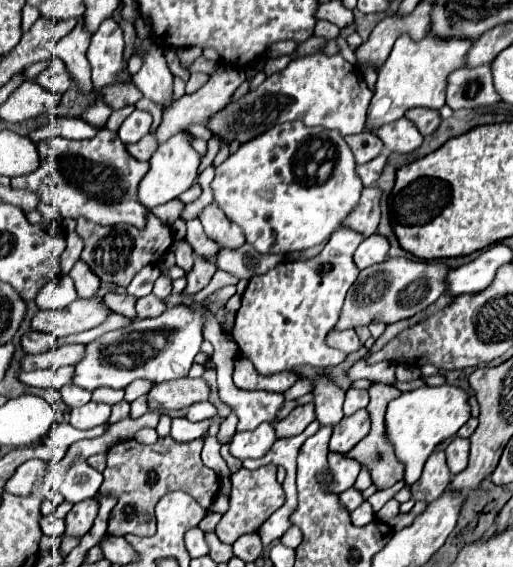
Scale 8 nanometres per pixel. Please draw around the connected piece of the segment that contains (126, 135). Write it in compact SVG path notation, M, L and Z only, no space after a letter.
M135 110L131 116L125 118L125 122L119 128L119 138L123 144L133 144L141 140L145 134L149 134L153 124L153 116L145 110Z

